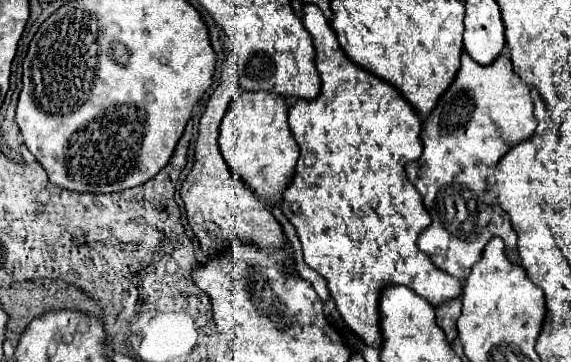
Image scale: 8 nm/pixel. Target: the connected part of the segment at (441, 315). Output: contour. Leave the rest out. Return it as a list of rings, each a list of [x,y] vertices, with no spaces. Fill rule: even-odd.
[[[452,298],[446,304],[436,308],[436,324],[444,330],[448,344],[452,344],[456,334],[458,334],[456,332],[456,320],[460,316],[460,310],[462,310],[462,300],[460,298]]]

